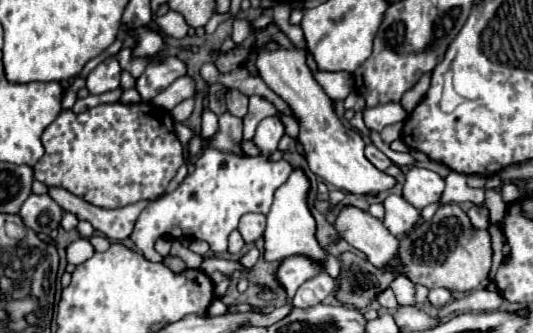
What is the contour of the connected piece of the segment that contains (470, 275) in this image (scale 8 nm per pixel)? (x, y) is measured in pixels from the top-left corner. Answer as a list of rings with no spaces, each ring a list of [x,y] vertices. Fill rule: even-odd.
[[[444,204],[430,220],[416,224],[404,238],[400,238],[400,262],[404,262],[404,270],[408,270],[408,278],[412,282],[422,284],[426,288],[446,288],[450,292],[470,292],[484,284],[490,272],[492,248],[488,230],[474,230],[468,214],[460,210],[458,204]]]

